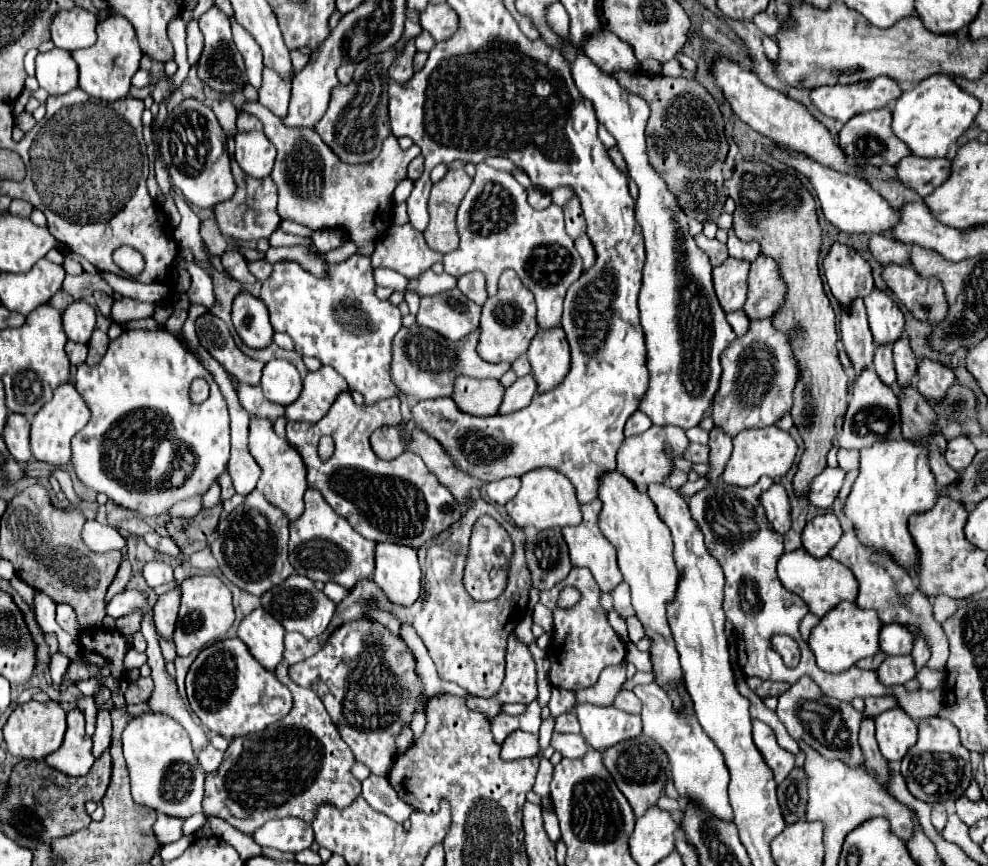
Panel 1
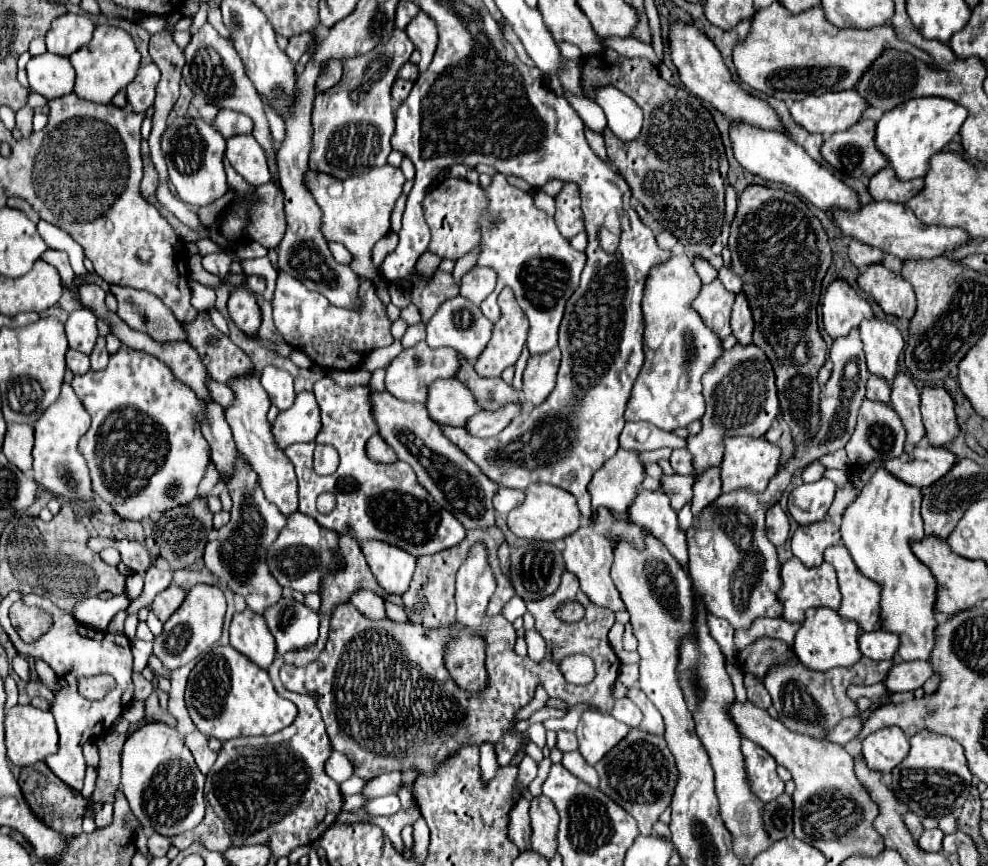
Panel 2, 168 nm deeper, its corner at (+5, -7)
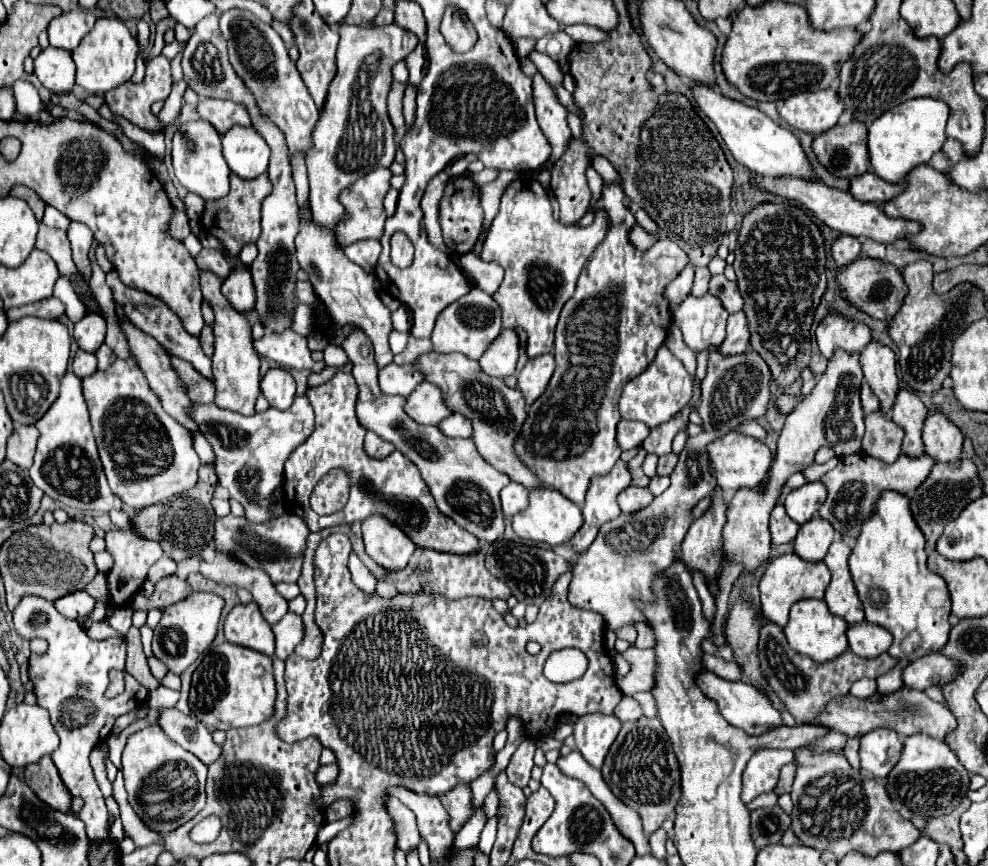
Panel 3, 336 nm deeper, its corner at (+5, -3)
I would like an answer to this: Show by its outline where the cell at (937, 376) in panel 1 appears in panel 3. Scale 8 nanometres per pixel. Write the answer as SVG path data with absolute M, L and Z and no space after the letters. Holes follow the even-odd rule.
M929 413L923 425L923 443L927 455L931 455L935 461L945 463L961 457L963 433L943 413Z

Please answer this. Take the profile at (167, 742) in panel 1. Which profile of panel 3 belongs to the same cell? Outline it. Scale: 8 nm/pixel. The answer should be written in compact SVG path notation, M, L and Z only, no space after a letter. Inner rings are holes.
M149 725L127 739L123 751L125 791L143 823L165 835L191 821L205 807L207 767L181 745L171 741L159 725Z

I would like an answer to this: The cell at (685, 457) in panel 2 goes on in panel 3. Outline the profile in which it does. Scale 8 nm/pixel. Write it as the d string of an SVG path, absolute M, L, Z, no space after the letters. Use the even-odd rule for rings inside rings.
M675 453L661 455L659 457L659 465L657 465L657 475L671 475L675 465L677 465L677 455Z

